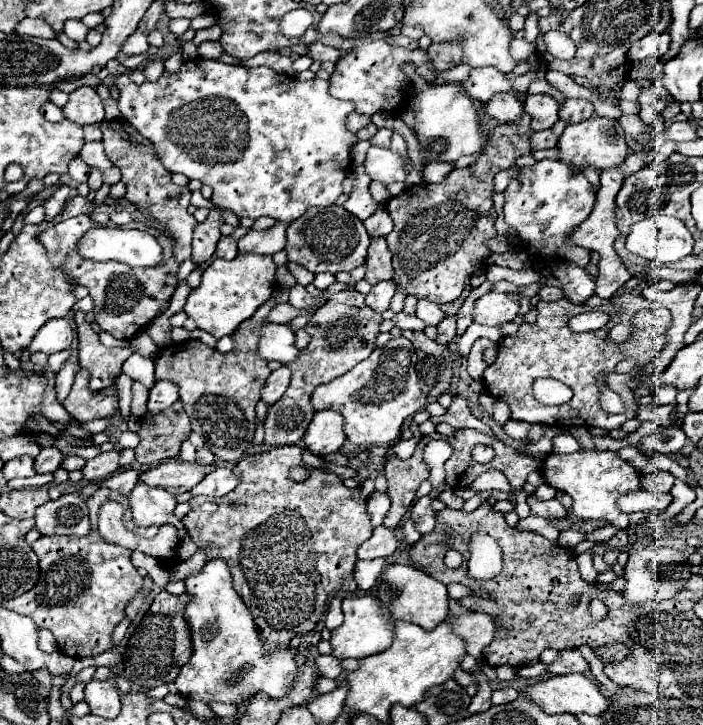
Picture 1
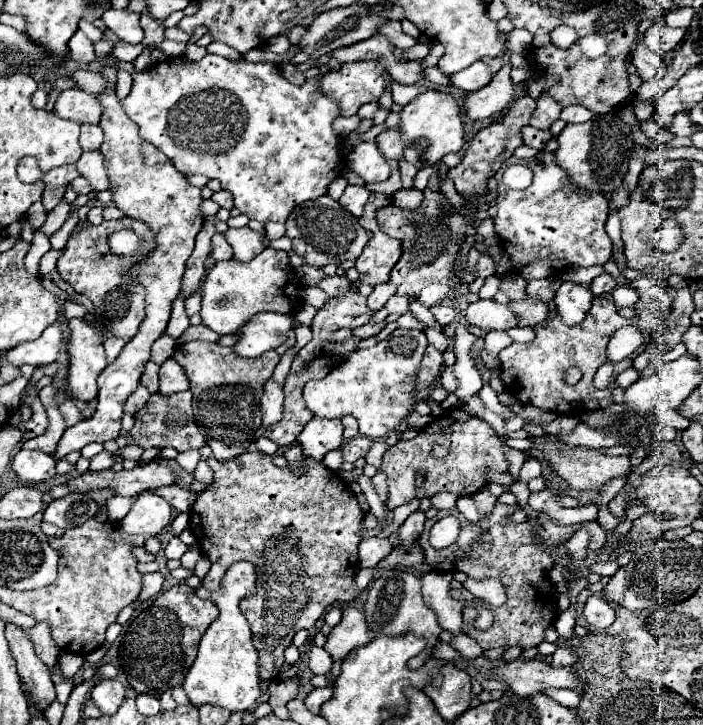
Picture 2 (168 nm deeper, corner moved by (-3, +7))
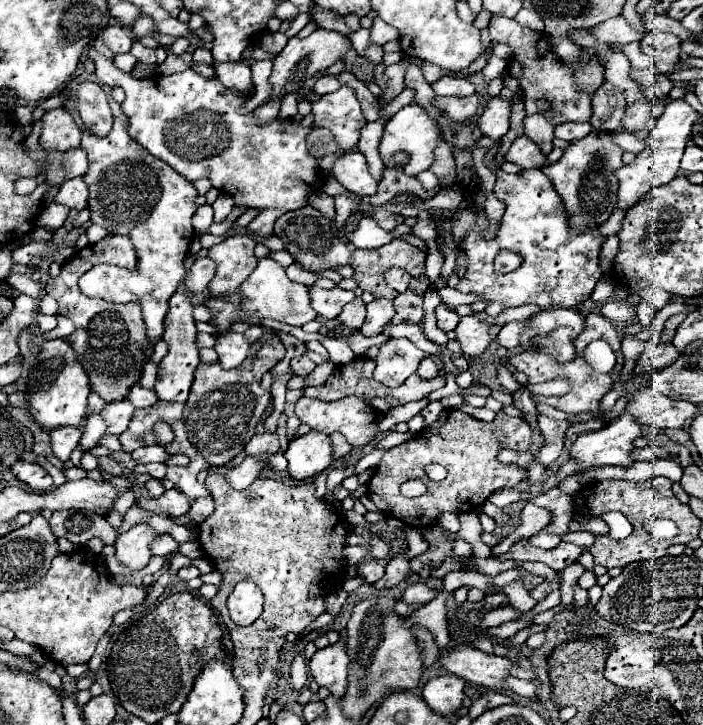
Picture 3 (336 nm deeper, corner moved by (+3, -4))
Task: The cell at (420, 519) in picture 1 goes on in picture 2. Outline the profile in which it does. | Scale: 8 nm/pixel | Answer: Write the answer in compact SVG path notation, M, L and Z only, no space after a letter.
M422 509L414 511L414 513L402 523L398 539L400 539L402 543L412 543L412 541L416 541L416 539L420 537L422 529L424 529L424 523L426 523L426 515L424 515L424 511L422 511Z

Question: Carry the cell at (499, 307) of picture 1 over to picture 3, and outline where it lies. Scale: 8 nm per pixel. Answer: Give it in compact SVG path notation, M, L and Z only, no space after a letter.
M474 314L464 316L460 324L456 326L456 340L460 342L460 348L468 356L480 356L488 344L490 344L490 326L482 320L476 320Z

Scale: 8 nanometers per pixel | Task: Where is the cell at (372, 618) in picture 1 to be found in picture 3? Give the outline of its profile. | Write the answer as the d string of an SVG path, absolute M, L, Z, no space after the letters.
M340 632L342 638L338 644L318 650L310 660L312 678L330 690L332 696L346 694L346 678L348 678L348 654L346 654L346 632Z

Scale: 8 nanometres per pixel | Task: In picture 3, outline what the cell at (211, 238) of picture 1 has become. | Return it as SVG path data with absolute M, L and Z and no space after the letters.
M182 286L170 298L170 308L168 308L168 314L166 314L166 332L164 332L162 340L168 344L168 354L164 356L164 360L158 366L156 394L158 394L160 400L186 402L190 386L194 382L194 370L200 362L200 356L198 356L198 346L196 346L196 324L194 324L194 318L192 318L190 296L182 290Z

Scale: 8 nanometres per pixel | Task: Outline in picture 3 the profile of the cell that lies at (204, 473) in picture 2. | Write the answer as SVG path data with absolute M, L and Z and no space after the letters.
M198 498L198 500L194 500L188 516L194 524L202 524L212 512L214 512L214 500L212 498Z

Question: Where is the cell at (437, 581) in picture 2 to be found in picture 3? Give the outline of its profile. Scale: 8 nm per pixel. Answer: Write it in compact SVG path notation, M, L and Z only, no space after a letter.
M424 582L410 584L402 594L402 600L406 604L410 604L410 602L430 602L434 598L436 598L436 592L432 588L428 588Z

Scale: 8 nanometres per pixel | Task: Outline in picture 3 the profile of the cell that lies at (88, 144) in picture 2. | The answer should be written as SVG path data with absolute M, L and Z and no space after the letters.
M82 148L68 150L68 152L64 154L64 168L66 168L66 178L84 176L84 174L86 174L86 168L88 168L86 152L84 152Z

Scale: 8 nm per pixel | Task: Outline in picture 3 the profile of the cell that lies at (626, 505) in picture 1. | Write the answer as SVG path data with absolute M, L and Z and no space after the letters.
M624 410L624 414L614 420L614 422L608 422L606 428L598 430L598 432L588 432L588 434L582 434L574 440L572 448L570 448L570 458L576 460L576 464L580 466L572 476L568 476L562 484L560 484L560 490L564 494L574 494L578 488L580 488L580 476L582 472L590 470L590 468L596 468L600 466L630 466L634 460L630 458L630 452L632 452L632 440L638 438L642 434L638 422L632 418L632 414L628 410Z

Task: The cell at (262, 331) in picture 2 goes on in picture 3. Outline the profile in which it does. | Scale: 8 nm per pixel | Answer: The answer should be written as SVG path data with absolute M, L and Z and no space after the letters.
M224 332L224 334L216 336L214 350L218 354L220 366L230 370L230 368L236 368L238 364L242 364L246 360L246 356L248 356L248 342L246 342L244 334Z

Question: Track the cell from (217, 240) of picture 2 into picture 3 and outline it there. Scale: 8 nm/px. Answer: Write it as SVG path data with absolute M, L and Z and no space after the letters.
M208 256L198 258L184 278L184 290L190 294L204 292L208 288L208 282L214 278L214 272L216 272L216 266Z

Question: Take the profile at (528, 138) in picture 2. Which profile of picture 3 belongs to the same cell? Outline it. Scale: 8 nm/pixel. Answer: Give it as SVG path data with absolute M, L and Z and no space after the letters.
M520 136L512 142L510 150L506 152L506 160L514 162L522 170L546 166L546 156L538 150L538 146L528 136Z

